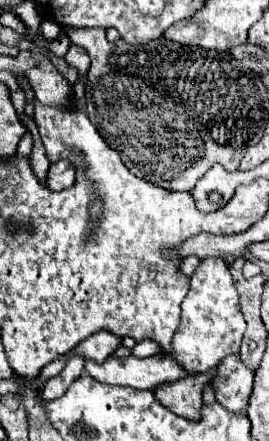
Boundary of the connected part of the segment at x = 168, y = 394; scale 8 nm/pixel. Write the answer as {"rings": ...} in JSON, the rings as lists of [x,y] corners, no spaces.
{"rings":[[[216,367],[206,373],[202,373],[202,379],[182,379],[178,383],[166,383],[166,387],[158,387],[154,391],[156,399],[174,411],[176,415],[190,419],[190,421],[200,421],[202,415],[202,383],[208,383],[215,375]]]}

